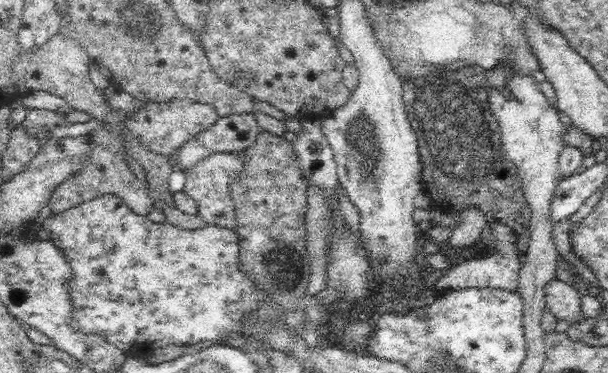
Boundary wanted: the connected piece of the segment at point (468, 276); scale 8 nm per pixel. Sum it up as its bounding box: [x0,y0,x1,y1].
[432,234,523,293]

